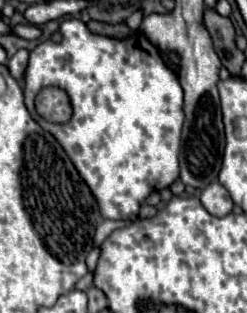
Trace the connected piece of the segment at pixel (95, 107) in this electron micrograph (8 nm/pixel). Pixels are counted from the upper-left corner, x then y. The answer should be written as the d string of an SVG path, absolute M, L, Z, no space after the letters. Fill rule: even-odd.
M66 19L62 21L60 25L60 35L62 35L62 41L60 43L54 43L54 41L44 41L40 43L32 53L30 53L30 61L28 61L28 69L26 69L26 77L24 77L24 97L26 97L26 107L32 115L32 119L48 133L52 133L56 137L56 141L64 147L64 151L68 153L68 157L72 159L74 167L78 169L78 173L82 175L82 179L86 181L86 185L90 187L90 191L94 193L94 197L98 199L98 207L102 211L102 215L106 219L134 219L138 215L138 209L140 209L140 203L154 191L162 191L166 187L170 187L176 179L178 179L178 151L180 151L180 131L182 131L182 121L184 121L184 111L182 111L182 103L184 103L184 91L180 87L180 81L178 81L178 75L174 71L170 71L158 49L152 47L146 39L144 39L144 51L140 47L140 43L132 43L132 39L110 39L110 37L104 37L104 35L94 35L88 31L88 27L78 21L78 19ZM42 87L60 87L64 89L68 95L70 95L70 101L72 101L72 109L74 109L74 115L72 119L66 123L66 125L54 125L54 123L46 123L34 109L34 97L38 95L38 91Z

